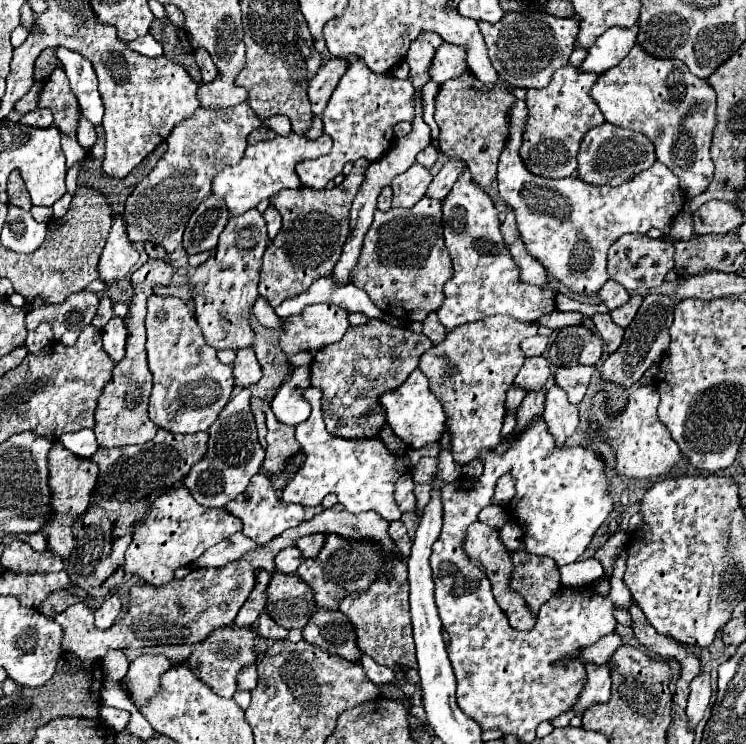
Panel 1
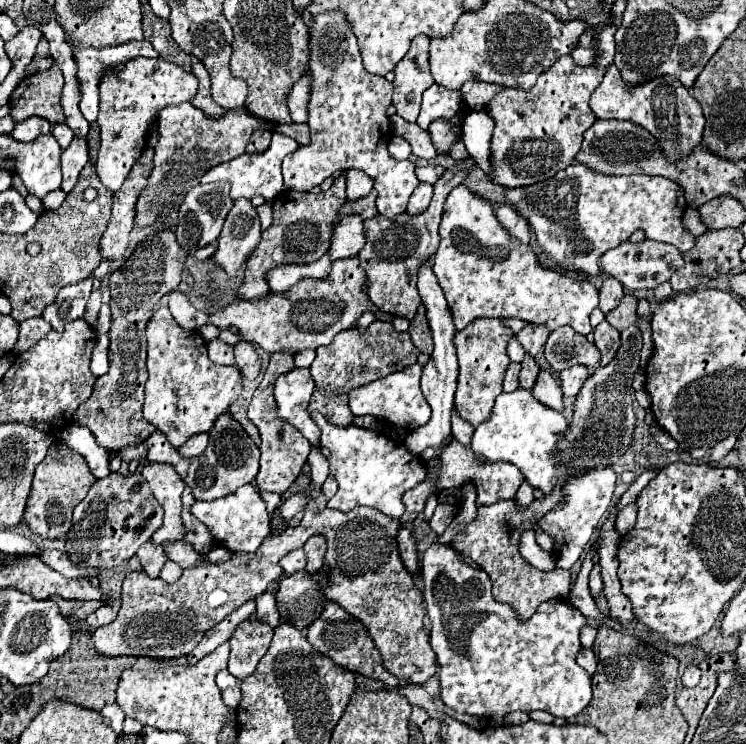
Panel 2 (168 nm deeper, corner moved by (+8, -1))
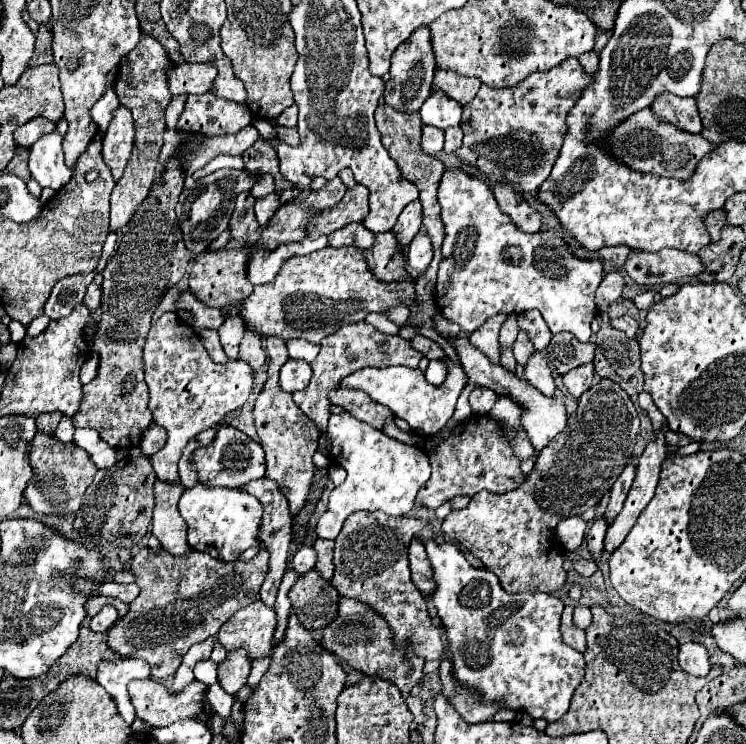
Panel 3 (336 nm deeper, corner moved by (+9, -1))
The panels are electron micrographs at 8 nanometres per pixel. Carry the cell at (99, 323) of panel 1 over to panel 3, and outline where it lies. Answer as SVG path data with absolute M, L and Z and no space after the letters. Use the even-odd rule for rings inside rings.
M95 281L87 287L87 293L85 293L83 303L85 303L91 311L95 311L95 309L99 307L99 303L101 303L101 287L99 287Z

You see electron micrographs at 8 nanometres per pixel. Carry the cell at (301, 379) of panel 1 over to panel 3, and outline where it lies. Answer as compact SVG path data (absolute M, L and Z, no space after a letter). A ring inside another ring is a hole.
M287 359L285 365L281 367L281 387L285 391L297 391L297 389L305 389L307 383L311 379L311 365L303 359Z

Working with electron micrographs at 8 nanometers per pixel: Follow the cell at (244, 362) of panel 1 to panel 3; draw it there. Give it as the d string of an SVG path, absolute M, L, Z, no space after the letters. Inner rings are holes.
M251 329L245 331L245 337L239 347L239 357L247 361L253 367L253 371L257 371L267 359L267 353L263 349L263 339L259 339L257 333L251 333Z

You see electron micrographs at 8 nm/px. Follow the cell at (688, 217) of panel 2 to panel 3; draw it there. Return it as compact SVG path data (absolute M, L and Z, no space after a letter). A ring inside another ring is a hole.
M723 209L713 211L713 213L707 215L705 227L707 227L707 231L711 233L711 239L713 239L713 241L719 241L719 233L721 233L721 229L723 229L725 223L727 223L727 221L725 221L725 211L723 211Z

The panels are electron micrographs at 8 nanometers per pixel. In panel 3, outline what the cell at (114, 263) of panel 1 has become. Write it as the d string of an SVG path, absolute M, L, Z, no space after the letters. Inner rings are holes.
M141 33L139 45L127 53L119 63L119 77L115 79L115 93L119 93L119 103L127 107L135 121L135 145L127 161L123 177L115 183L111 193L111 231L123 229L131 221L135 207L147 197L151 183L155 181L159 153L163 147L163 129L165 129L165 109L171 101L167 85L167 65L171 59L163 45L155 41L149 33Z

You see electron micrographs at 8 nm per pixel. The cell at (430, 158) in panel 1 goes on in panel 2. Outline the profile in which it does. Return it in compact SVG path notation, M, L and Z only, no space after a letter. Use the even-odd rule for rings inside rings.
M392 115L390 118L394 135L406 135L406 139L412 145L412 155L424 161L434 159L438 153L430 141L430 133L420 129L416 123L404 123L404 119L399 115Z

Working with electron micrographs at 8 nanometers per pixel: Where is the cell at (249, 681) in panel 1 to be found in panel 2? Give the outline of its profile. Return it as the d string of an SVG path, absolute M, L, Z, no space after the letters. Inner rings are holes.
M256 619L238 625L238 629L232 635L232 649L228 659L228 671L238 681L244 681L254 673L258 661L270 647L272 633L274 631L270 625L260 623Z

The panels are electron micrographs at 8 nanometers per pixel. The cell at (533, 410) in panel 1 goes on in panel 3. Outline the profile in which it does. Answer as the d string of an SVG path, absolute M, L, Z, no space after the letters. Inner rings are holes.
M519 331L517 339L515 339L515 345L511 349L513 349L515 359L517 359L519 365L525 365L527 359L529 359L529 355L535 353L535 347L531 345L531 339L527 339L527 335L523 331Z

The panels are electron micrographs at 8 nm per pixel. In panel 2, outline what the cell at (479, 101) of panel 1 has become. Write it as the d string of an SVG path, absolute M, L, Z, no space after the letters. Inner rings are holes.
M460 103L460 111L456 113L456 117L432 121L432 125L428 127L428 133L432 137L432 143L436 145L436 151L440 155L448 155L450 153L450 147L460 141L460 137L462 137L462 127L460 125L464 123L464 117L468 113L470 113L468 105L462 105Z

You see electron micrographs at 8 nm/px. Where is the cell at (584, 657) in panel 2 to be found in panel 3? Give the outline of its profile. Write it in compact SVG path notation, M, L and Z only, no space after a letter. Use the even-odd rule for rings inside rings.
M565 605L561 615L561 633L563 641L577 651L585 651L585 631L573 623L573 605Z

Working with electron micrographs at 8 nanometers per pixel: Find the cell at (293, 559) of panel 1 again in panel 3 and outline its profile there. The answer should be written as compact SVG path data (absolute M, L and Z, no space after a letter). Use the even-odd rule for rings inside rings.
M301 547L301 549L295 553L295 557L291 559L291 565L293 565L293 569L295 569L299 575L311 571L311 569L315 567L315 563L317 563L317 553L315 553L313 547Z

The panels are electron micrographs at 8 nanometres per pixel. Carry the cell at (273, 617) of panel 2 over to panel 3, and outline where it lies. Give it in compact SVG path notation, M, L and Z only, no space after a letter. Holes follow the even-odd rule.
M267 477L257 479L257 481L249 481L247 485L241 487L243 491L255 495L261 503L263 503L263 517L261 517L261 529L259 529L259 541L263 543L263 547L269 551L269 573L261 585L261 601L267 601L269 607L273 607L275 597L277 597L277 589L281 585L281 577L287 569L287 559L289 559L289 543L293 539L291 531L293 531L293 519L289 513L289 505L287 505L287 497L283 497L279 485Z

